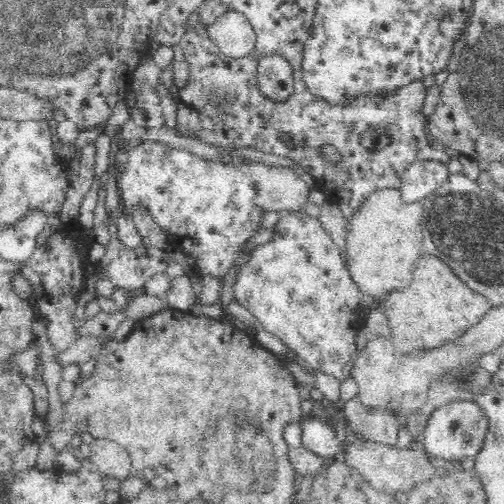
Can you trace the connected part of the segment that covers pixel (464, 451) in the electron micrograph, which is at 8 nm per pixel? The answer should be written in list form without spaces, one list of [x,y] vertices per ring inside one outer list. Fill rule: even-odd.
[[[452,402],[446,406],[438,406],[426,420],[424,426],[423,444],[426,453],[440,458],[462,458],[462,456],[477,456],[490,434],[490,418],[479,402]]]

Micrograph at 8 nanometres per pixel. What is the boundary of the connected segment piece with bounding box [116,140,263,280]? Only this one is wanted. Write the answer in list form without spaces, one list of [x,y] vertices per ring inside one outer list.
[[[145,140],[142,144],[132,148],[125,148],[126,160],[124,170],[116,174],[120,198],[121,212],[131,214],[134,203],[144,203],[150,213],[156,217],[160,227],[164,229],[169,239],[177,246],[183,246],[192,254],[199,272],[212,273],[220,280],[226,276],[230,266],[240,266],[246,258],[242,253],[242,244],[258,230],[260,217],[263,215],[255,206],[251,205],[253,190],[244,177],[238,174],[233,166],[224,166],[220,162],[204,159],[182,147],[175,148],[170,143]]]

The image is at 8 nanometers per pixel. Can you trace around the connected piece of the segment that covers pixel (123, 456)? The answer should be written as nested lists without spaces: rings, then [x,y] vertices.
[[[93,438],[88,445],[91,449],[88,458],[100,472],[122,479],[129,476],[128,472],[132,462],[124,446],[108,438]]]

